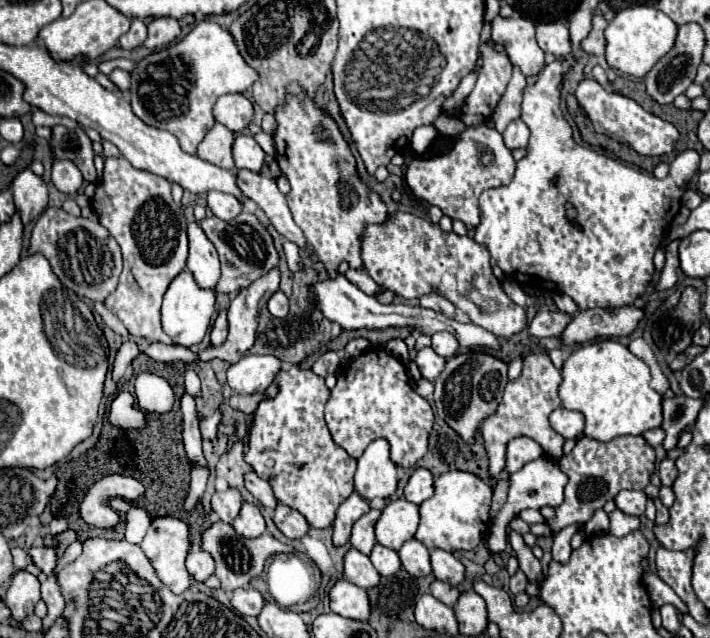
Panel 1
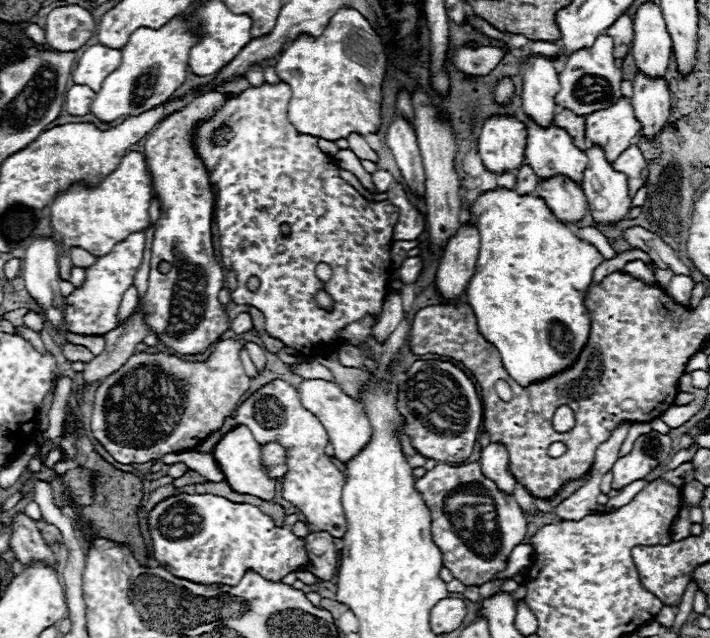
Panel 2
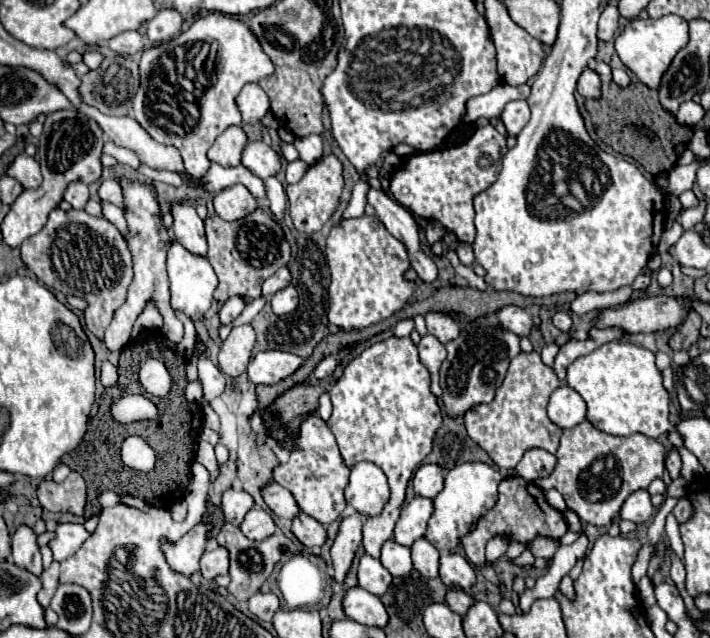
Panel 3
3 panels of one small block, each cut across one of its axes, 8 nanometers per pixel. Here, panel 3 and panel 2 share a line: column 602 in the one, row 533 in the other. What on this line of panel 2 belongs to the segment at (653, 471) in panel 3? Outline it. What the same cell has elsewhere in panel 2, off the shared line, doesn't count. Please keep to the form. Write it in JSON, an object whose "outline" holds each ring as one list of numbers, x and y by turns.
{"outline":[[480,462,466,466,436,464,414,486,430,508,432,540,442,552,444,566,466,586,482,586,496,572,504,570,506,556,526,538,528,518,514,494,500,492,494,480,482,474]]}

